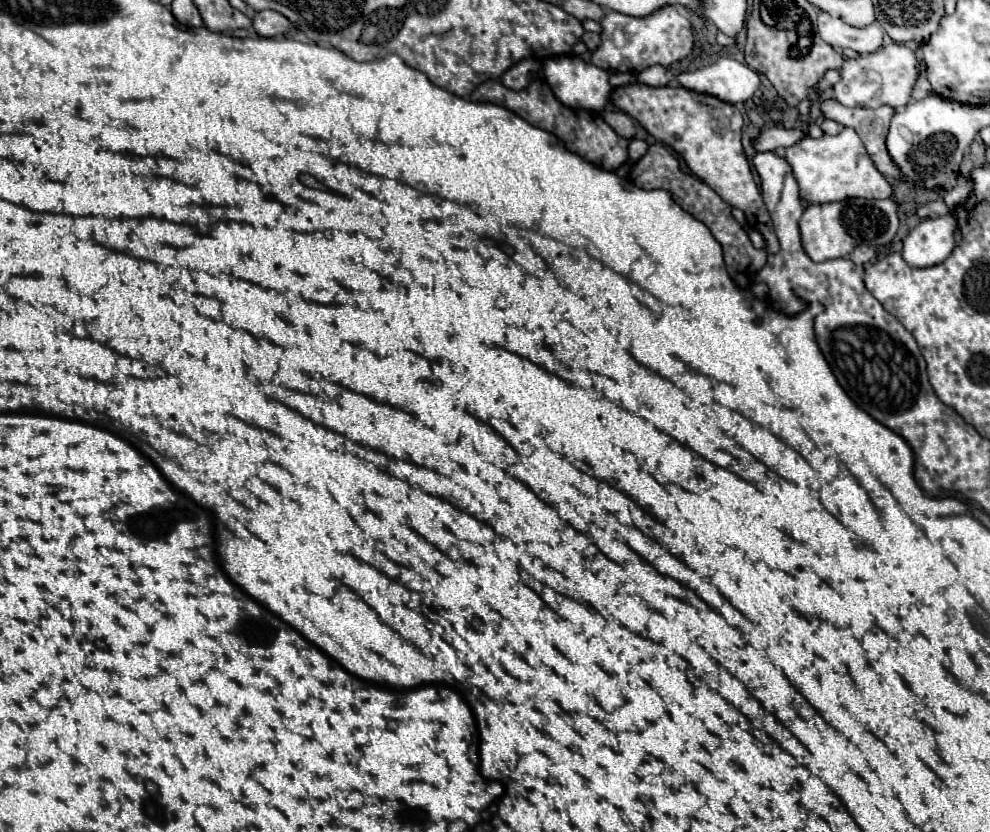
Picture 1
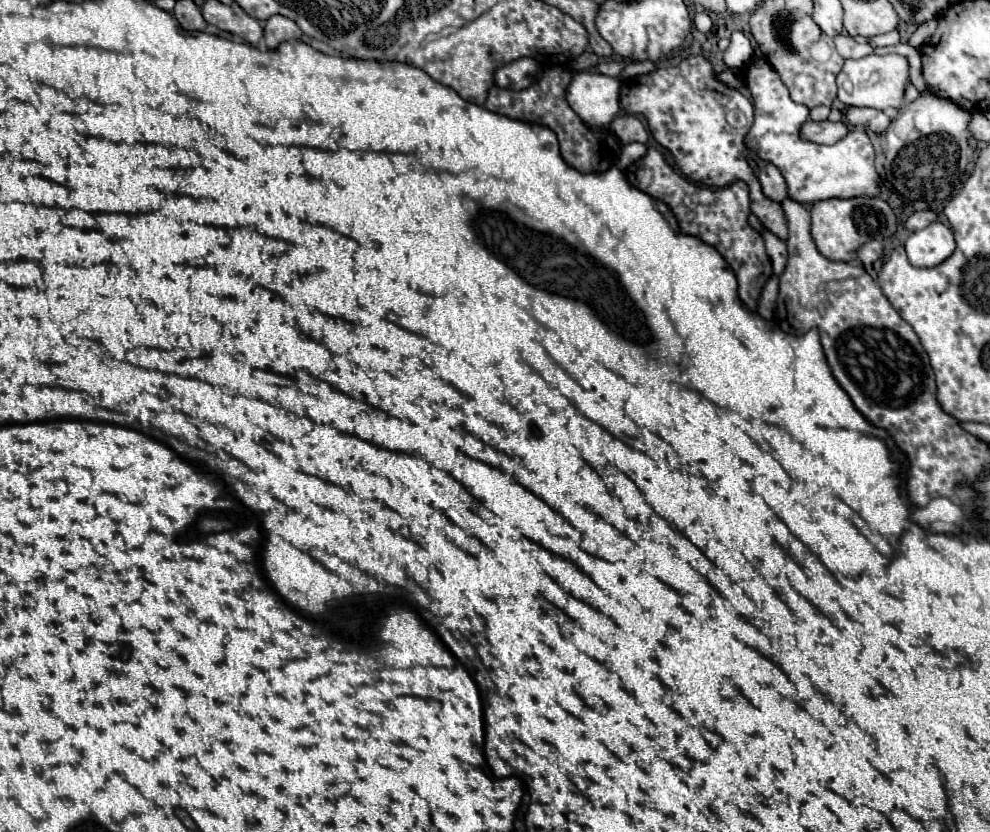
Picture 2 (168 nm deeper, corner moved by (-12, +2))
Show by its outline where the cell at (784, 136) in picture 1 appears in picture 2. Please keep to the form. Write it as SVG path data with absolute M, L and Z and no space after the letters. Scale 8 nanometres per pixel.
M808 121L802 127L802 137L808 139L808 141L814 141L814 143L832 145L832 143L840 141L848 131L850 131L848 125L844 125L842 121L838 121L838 123L832 123L832 121L822 121L822 123Z

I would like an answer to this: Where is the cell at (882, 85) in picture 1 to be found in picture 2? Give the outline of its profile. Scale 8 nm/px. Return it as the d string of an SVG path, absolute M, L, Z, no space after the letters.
M866 55L862 59L846 59L842 71L836 75L838 83L838 99L852 107L872 107L872 109L886 109L886 107L900 107L902 93L908 83L908 63L900 55Z

